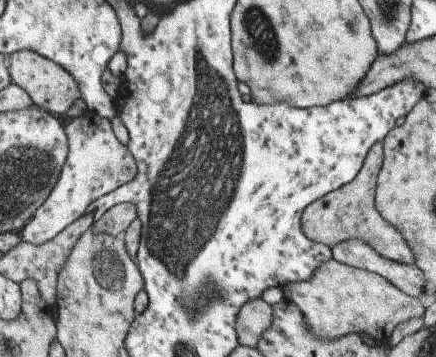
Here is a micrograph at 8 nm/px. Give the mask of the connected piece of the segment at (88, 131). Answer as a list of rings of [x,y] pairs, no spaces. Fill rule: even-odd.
[[[89,112],[75,117],[64,127],[68,138],[68,155],[52,193],[29,219],[20,240],[40,245],[57,236],[65,227],[85,214],[85,209],[104,194],[131,182],[138,173],[135,159],[127,146],[114,135],[109,119]]]

